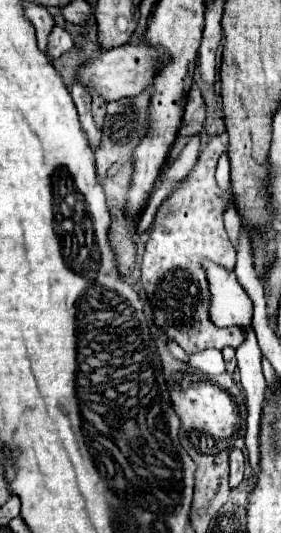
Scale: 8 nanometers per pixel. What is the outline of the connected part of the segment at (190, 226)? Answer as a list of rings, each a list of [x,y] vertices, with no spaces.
[[[210,137],[202,145],[196,167],[174,187],[170,197],[158,209],[142,259],[142,283],[152,303],[156,325],[164,329],[186,353],[200,353],[208,347],[238,347],[246,339],[242,329],[220,329],[210,321],[210,291],[206,273],[200,267],[202,259],[212,259],[228,269],[234,269],[236,265],[236,249],[228,241],[222,217],[226,205],[232,201],[232,195],[230,191],[220,189],[214,179],[216,163],[222,151],[226,151],[226,141],[222,137]]]

